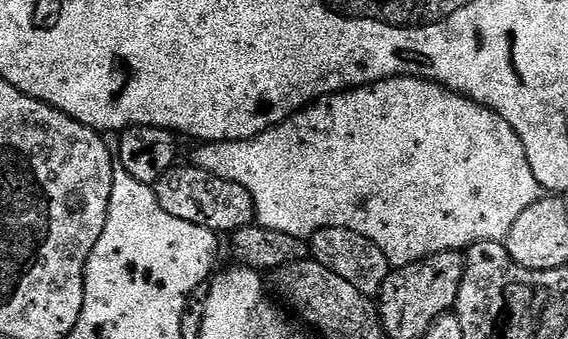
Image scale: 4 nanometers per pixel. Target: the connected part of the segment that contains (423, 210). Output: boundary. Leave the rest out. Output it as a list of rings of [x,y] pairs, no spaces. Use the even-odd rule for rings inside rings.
[[[415,79],[378,80],[372,86],[354,88],[314,102],[297,115],[289,117],[280,125],[279,130],[264,132],[255,140],[242,140],[236,148],[225,148],[225,152],[237,152],[237,156],[233,156],[233,160],[221,160],[221,172],[225,172],[225,180],[230,180],[238,188],[244,189],[253,205],[253,218],[258,227],[298,238],[305,238],[308,232],[323,230],[354,232],[355,235],[370,240],[385,255],[386,262],[390,264],[388,267],[393,270],[406,268],[408,264],[420,264],[427,257],[440,252],[456,252],[466,250],[472,244],[504,241],[511,226],[515,226],[519,219],[519,214],[523,214],[523,210],[527,210],[527,206],[535,202],[535,196],[529,193],[530,185],[527,183],[526,173],[517,169],[512,154],[505,149],[505,144],[497,137],[495,129],[480,124],[475,117],[468,116],[465,112],[460,112],[447,97],[440,96],[445,95],[440,91],[428,92],[425,88],[428,87],[422,81]]]

